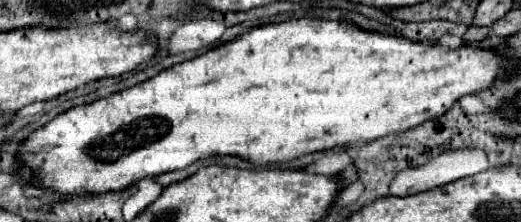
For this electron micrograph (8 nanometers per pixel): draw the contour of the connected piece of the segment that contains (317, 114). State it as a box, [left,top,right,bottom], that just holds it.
[16,19,496,195]

